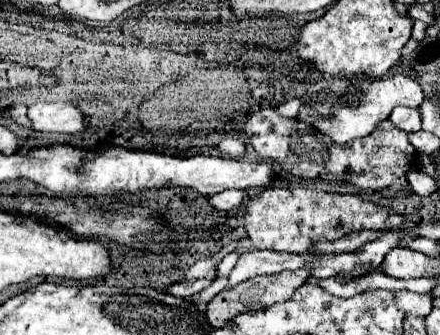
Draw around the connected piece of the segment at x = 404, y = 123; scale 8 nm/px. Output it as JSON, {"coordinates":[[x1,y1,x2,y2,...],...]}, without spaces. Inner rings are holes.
{"coordinates":[[397,106,389,120,393,122,393,126,397,126,399,130,405,132,417,132,421,126,421,118,419,118,419,110,417,108,407,108,407,106]]}

